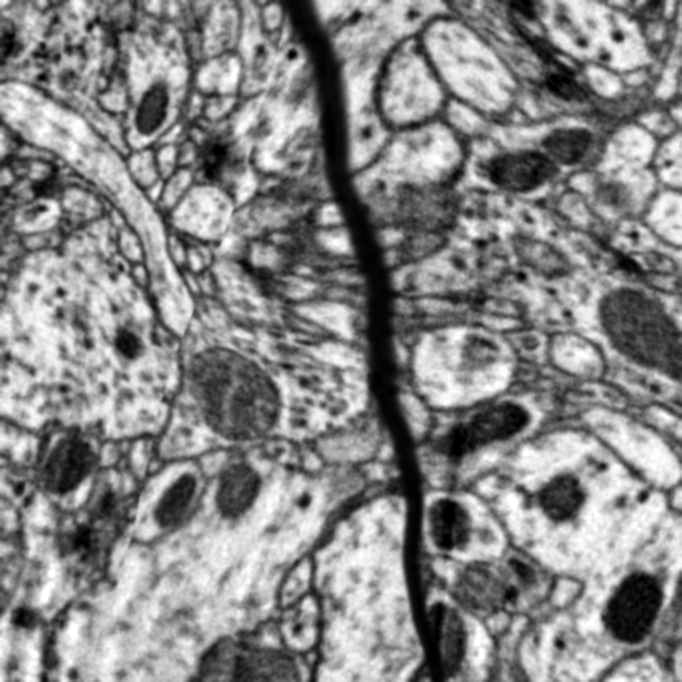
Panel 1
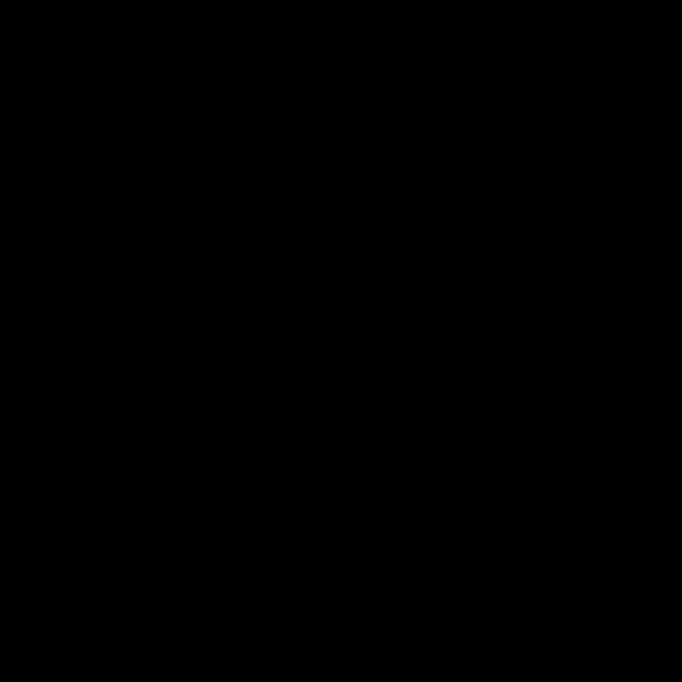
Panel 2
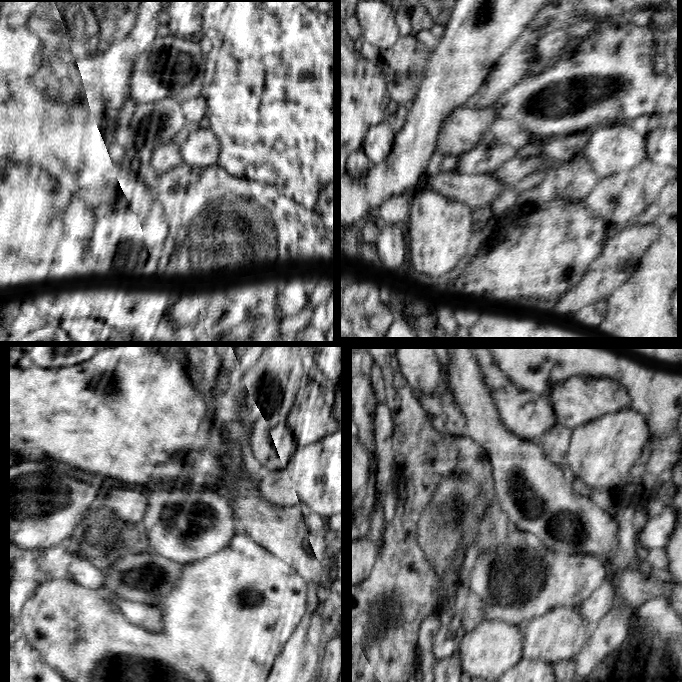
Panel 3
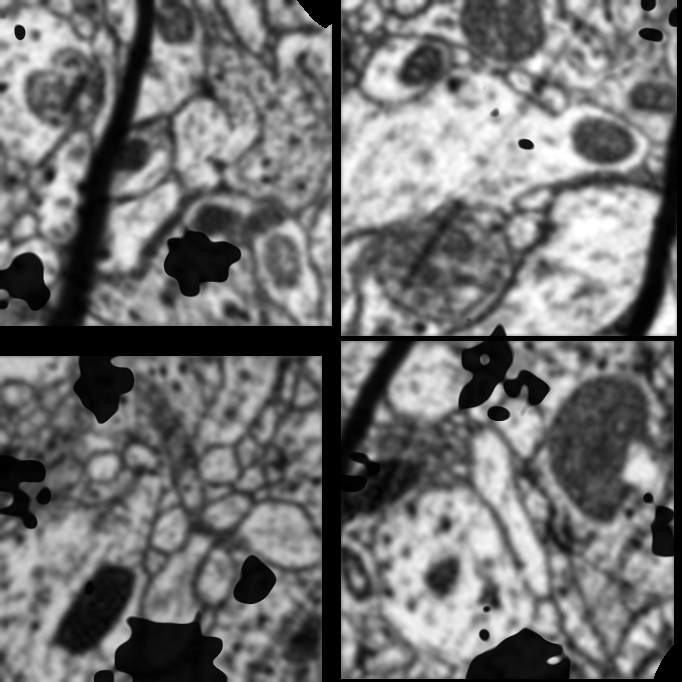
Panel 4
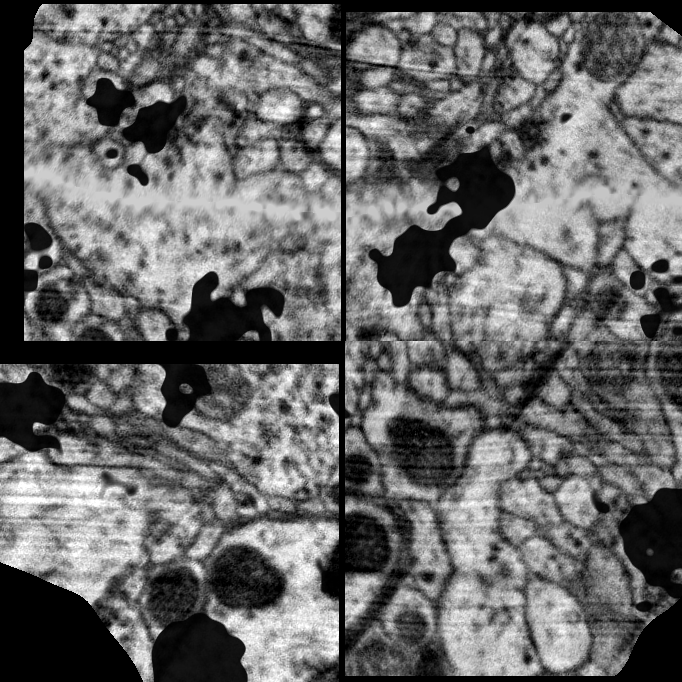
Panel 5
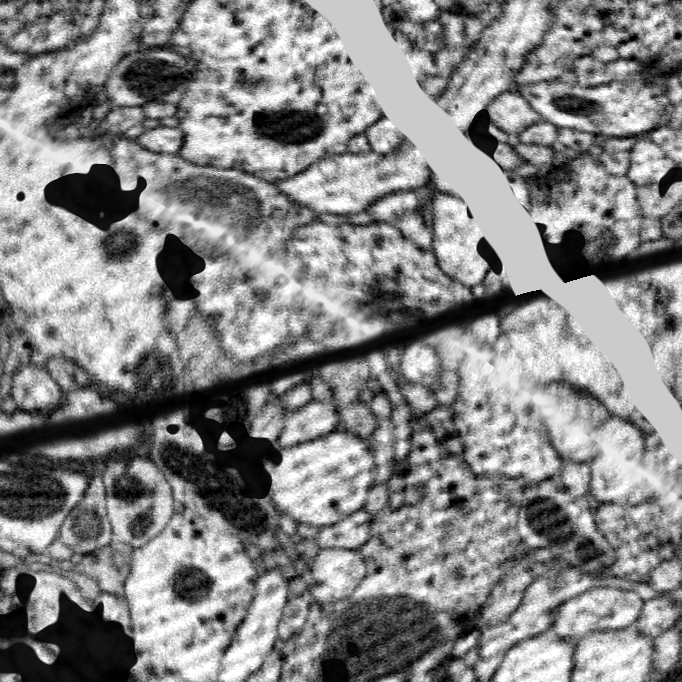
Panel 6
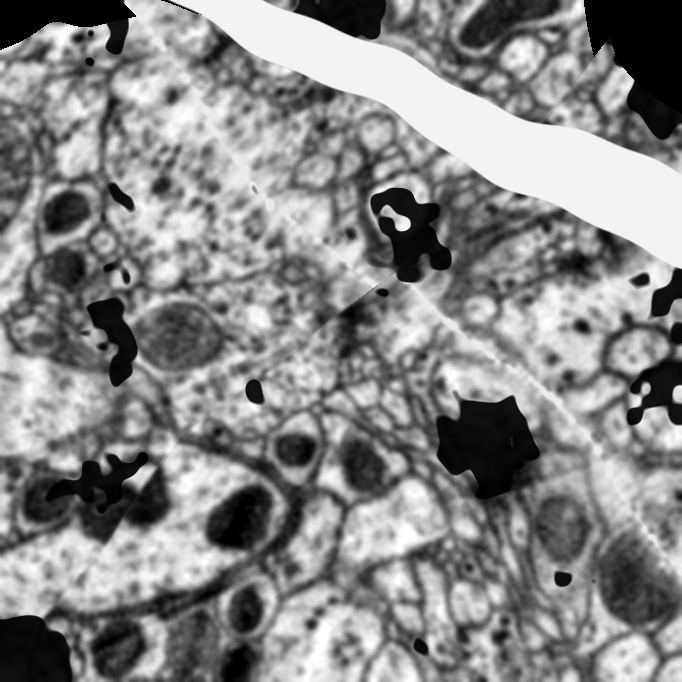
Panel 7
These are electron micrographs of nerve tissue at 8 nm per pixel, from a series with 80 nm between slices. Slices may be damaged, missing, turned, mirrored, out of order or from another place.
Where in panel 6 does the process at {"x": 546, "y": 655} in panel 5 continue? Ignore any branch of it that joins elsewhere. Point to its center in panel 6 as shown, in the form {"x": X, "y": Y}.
{"x": 255, "y": 640}

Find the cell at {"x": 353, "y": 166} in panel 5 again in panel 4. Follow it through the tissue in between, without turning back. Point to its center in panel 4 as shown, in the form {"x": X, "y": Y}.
{"x": 275, "y": 529}

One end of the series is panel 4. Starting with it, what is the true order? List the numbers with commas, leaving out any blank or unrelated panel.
4, 6, 1, 3, 7, 5

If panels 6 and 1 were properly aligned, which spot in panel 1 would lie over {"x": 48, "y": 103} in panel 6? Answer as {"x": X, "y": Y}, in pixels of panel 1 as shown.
{"x": 57, "y": 570}

